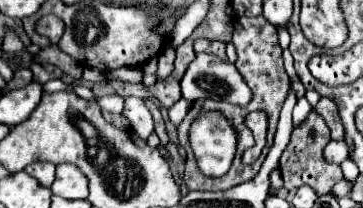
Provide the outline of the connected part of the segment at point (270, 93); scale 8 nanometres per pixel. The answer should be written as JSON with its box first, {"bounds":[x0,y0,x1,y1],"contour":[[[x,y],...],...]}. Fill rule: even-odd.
{"bounds":[177,16,290,190],"contour":[[[257,16],[257,18],[235,18],[235,20],[233,20],[233,24],[235,24],[233,44],[235,44],[235,50],[237,50],[235,66],[237,66],[237,70],[241,72],[241,76],[245,78],[245,82],[251,86],[251,90],[253,90],[253,102],[251,102],[251,104],[247,104],[247,106],[243,106],[243,108],[239,108],[237,105],[225,102],[225,100],[217,102],[218,100],[211,100],[211,98],[205,99],[204,104],[201,104],[201,102],[193,102],[193,106],[191,106],[191,110],[187,112],[185,120],[177,126],[179,144],[181,144],[181,146],[185,148],[185,151],[187,151],[187,160],[183,178],[189,190],[221,190],[219,186],[235,186],[235,184],[239,184],[239,182],[247,182],[247,180],[251,180],[251,178],[259,172],[259,168],[261,168],[264,158],[269,152],[271,144],[273,144],[279,115],[290,88],[290,78],[286,74],[283,66],[281,46],[279,46],[279,42],[277,42],[277,30],[275,30],[275,26],[271,26],[271,24],[269,24],[263,16]],[[279,71],[283,71],[284,74],[279,74]],[[199,110],[219,110],[223,112],[225,116],[229,116],[229,120],[231,120],[233,124],[237,124],[237,128],[239,128],[239,134],[241,134],[241,136],[239,136],[239,144],[234,159],[235,166],[231,166],[231,168],[229,168],[229,172],[227,172],[223,178],[203,178],[203,174],[199,172],[196,162],[190,162],[191,160],[194,161],[195,158],[187,136],[187,128],[191,126],[191,120],[199,114]],[[253,110],[263,110],[269,115],[268,141],[267,146],[263,148],[261,154],[262,159],[257,159],[253,162],[253,164],[249,164],[249,166],[247,166],[247,164],[243,164],[243,160],[241,160],[241,158],[243,156],[243,152],[253,145],[253,136],[251,134],[251,130],[245,126],[245,118],[247,118],[247,114],[249,114],[249,112],[253,112]],[[217,182],[223,182],[223,184],[217,184]]]}

